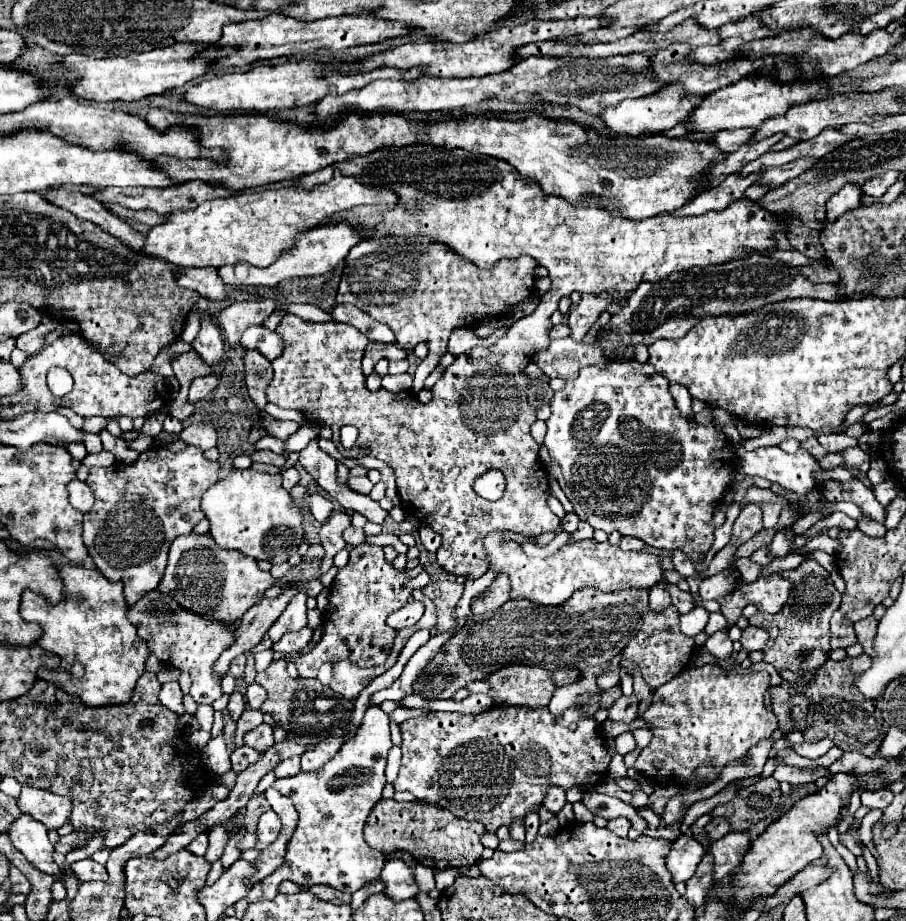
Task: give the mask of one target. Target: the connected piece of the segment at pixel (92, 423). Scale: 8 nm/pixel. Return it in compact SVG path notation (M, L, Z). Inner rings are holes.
M85 418L83 420L83 430L85 432L99 434L101 430L105 430L105 426L107 426L107 420L105 418Z

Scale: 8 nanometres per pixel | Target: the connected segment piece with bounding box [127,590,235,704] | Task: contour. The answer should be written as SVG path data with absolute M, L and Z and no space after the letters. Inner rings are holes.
M159 590L145 594L141 602L131 606L127 610L127 618L137 628L139 638L147 642L151 654L159 658L159 662L191 674L191 696L197 704L211 704L223 694L219 680L213 676L213 664L219 654L231 646L235 626L217 624L213 620L201 618L199 614L183 610L177 606L177 602L173 602L171 596L165 596Z

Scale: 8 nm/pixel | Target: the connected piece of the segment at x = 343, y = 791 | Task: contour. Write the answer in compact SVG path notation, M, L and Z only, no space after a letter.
M369 706L353 740L343 744L323 768L273 782L277 792L291 798L299 812L299 824L287 842L283 864L261 882L263 898L275 898L283 880L291 880L299 886L327 884L335 890L353 894L363 888L365 882L379 878L385 854L369 848L363 840L363 826L373 806L381 800L385 762L391 746L389 716L379 706Z

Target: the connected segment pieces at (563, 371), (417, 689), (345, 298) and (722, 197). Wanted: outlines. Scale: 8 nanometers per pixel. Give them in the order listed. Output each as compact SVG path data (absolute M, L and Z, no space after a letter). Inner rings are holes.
M573 338L551 340L549 348L537 352L531 358L549 378L573 380L579 370L585 366L607 366L611 360L603 356L603 352L595 344L575 342Z
M583 588L573 592L573 596L561 606L533 606L525 598L517 602L509 600L493 612L467 618L463 628L459 628L435 654L425 672L413 684L413 694L425 700L449 700L459 688L471 682L485 680L493 670L501 666L523 664L541 668L579 668L587 672L587 678L573 690L581 694L601 694L597 686L597 676L605 674L611 660L621 654L629 644L629 638L639 630L641 618L647 608L649 590L619 590L601 592L595 588ZM591 614L599 618L599 630L591 632Z
M429 238L363 240L345 258L345 270L337 290L337 304L353 304L359 310L365 310L365 314L371 314L371 318L375 318L377 322L387 324L395 332L395 338L403 350L413 350L419 342L427 344L429 354L413 376L411 390L414 392L412 394L417 395L424 388L425 379L439 364L439 358L447 352L447 340L451 332L459 326L471 328L487 316L509 314L513 306L531 296L537 266L539 264L533 258L515 258L495 262L493 270L481 270L471 262L465 262L465 258L457 258L457 254L449 250L449 246L437 246L435 242L429 242Z
M759 168L759 172L753 172L749 176L741 176L741 172L731 174L719 186L703 190L701 194L697 194L689 204L675 210L673 216L695 216L695 214L703 214L703 212L709 212L709 210L725 210L725 206L743 198L745 190L753 182L757 182L757 178L763 172L765 172L765 168Z

